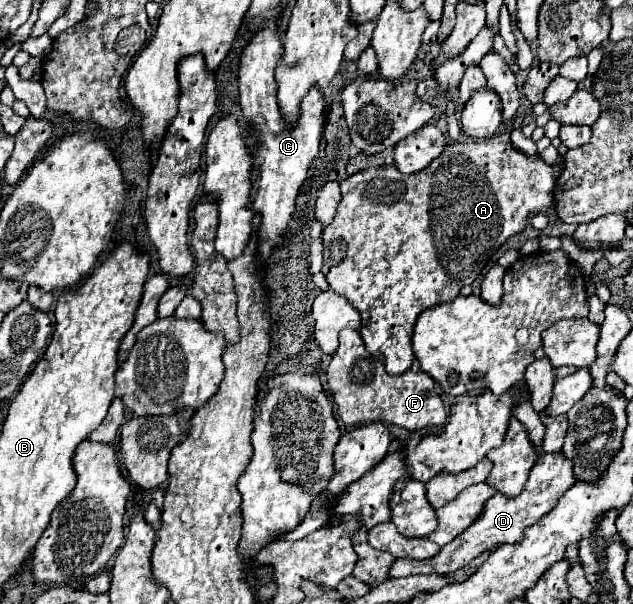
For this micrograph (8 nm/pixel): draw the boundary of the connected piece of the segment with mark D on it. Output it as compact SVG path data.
M544 455L534 469L530 471L530 477L524 485L524 491L518 497L504 497L502 493L494 493L490 501L486 501L486 509L482 511L482 517L466 529L466 533L458 535L454 541L444 545L438 555L426 561L414 561L414 559L394 559L388 571L388 579L408 577L408 575L446 575L462 569L468 565L474 557L482 555L484 551L492 551L504 543L518 543L522 541L522 533L526 527L538 523L546 513L550 513L558 499L574 485L574 473L572 473L572 461L560 455Z

